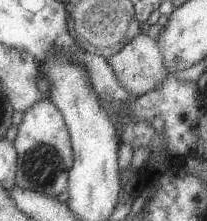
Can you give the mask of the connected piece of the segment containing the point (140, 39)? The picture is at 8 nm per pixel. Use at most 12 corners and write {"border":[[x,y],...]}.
{"border":[[138,33],[106,59],[132,98],[168,70],[156,41]]}

